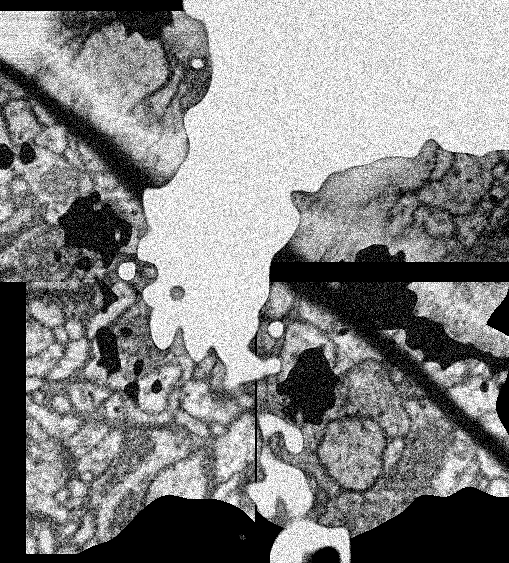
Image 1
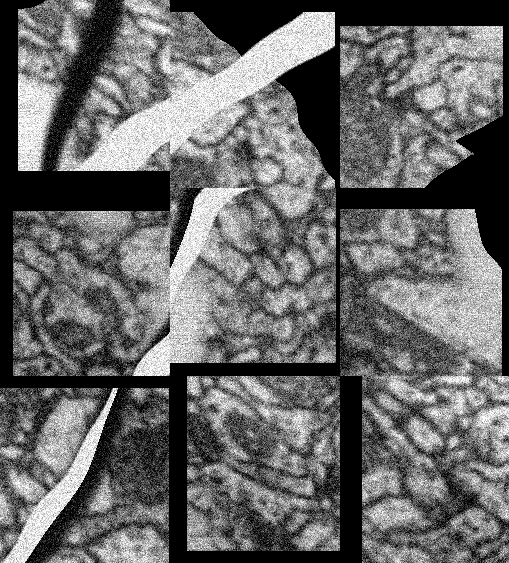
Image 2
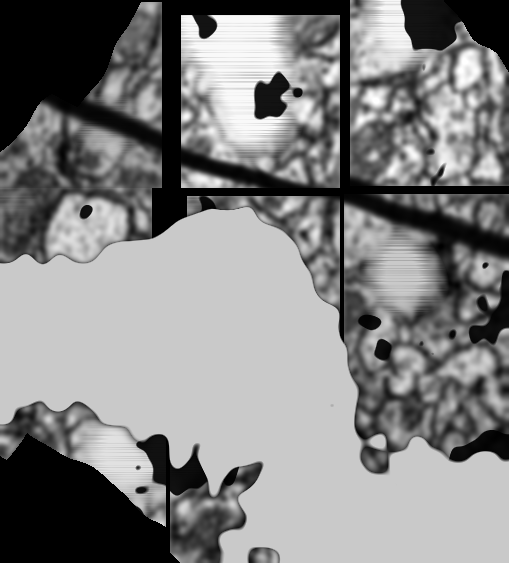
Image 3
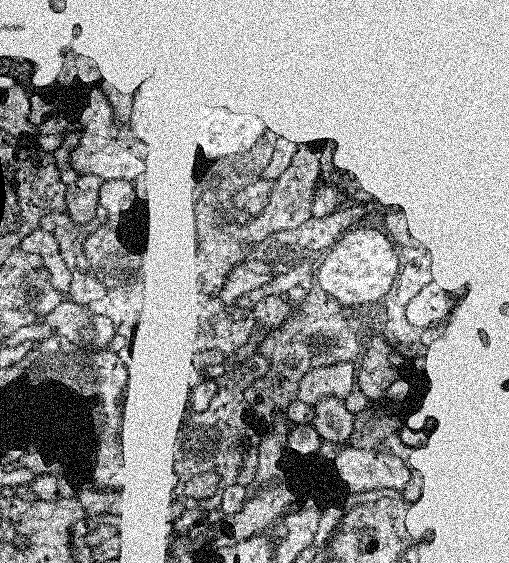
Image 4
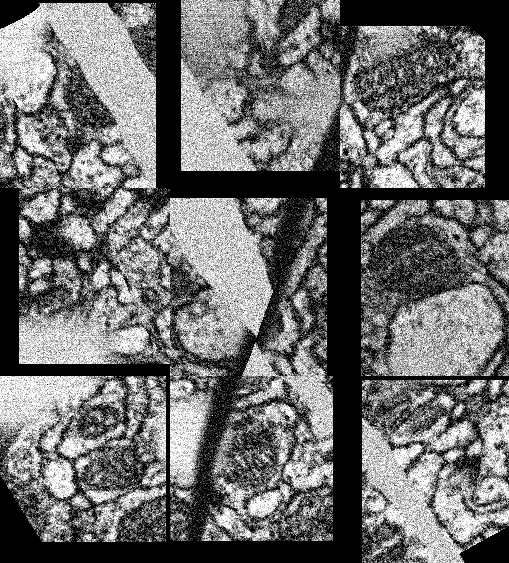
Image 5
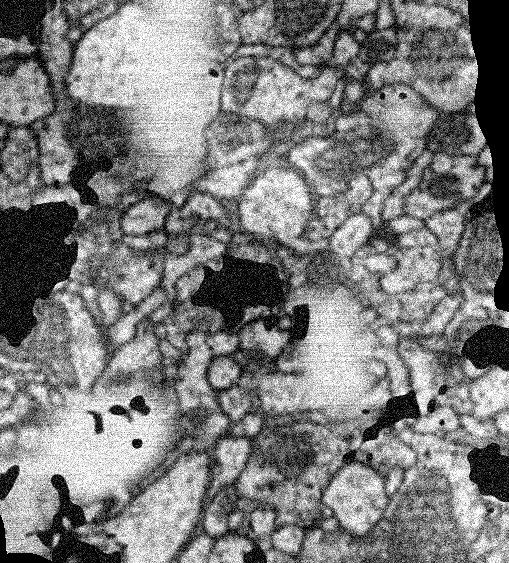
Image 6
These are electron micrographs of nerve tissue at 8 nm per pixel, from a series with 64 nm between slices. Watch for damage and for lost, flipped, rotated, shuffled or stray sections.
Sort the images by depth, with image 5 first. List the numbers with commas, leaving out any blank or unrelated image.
5, 2, 6, 4, 3, 1

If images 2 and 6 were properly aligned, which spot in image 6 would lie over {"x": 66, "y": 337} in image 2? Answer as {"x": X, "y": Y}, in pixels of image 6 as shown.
{"x": 247, "y": 70}

